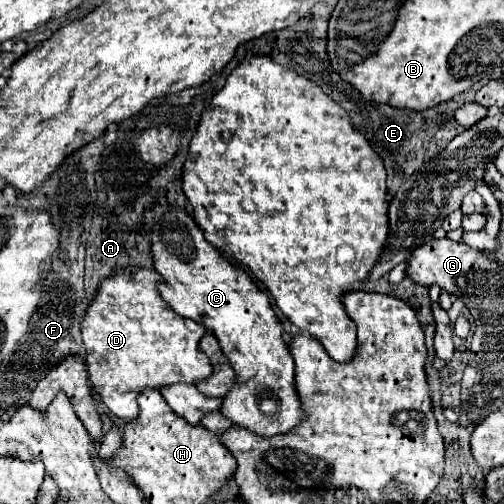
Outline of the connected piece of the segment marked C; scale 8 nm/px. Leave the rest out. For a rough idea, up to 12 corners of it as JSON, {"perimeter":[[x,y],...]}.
{"perimeter":[[185,210],[155,226],[165,302],[237,374],[221,414],[271,438],[305,418],[283,324]]}

